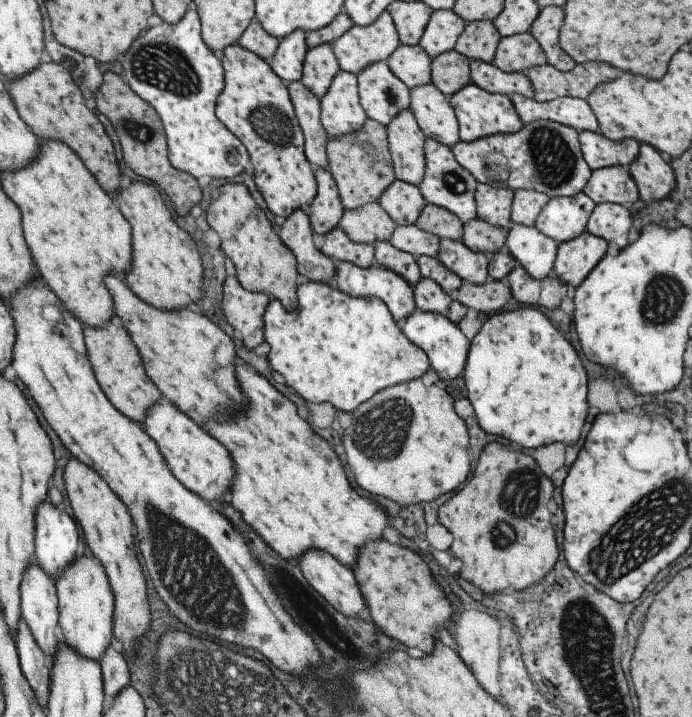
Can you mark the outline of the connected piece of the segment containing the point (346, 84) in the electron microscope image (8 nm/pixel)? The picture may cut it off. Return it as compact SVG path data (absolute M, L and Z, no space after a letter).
M340 69L321 100L321 123L330 137L355 133L367 119L359 101L357 75Z

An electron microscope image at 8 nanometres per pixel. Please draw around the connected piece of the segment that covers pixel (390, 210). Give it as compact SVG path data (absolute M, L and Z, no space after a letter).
M394 179L378 201L396 225L414 225L427 205L419 187L400 179Z

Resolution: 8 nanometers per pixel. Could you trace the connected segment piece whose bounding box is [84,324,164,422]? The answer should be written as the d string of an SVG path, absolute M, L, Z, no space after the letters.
M108 324L106 328L98 330L84 328L84 340L96 380L104 390L104 394L108 396L108 400L116 406L116 410L120 410L124 416L132 418L134 422L142 422L150 407L164 401L160 389L152 382L147 372L144 372L140 353L124 328L118 328L114 324Z

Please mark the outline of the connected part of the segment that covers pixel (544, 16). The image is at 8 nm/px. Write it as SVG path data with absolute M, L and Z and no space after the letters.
M545 6L532 23L531 33L545 52L547 63L558 70L569 71L576 66L575 60L560 46L559 34L565 14L563 7Z

